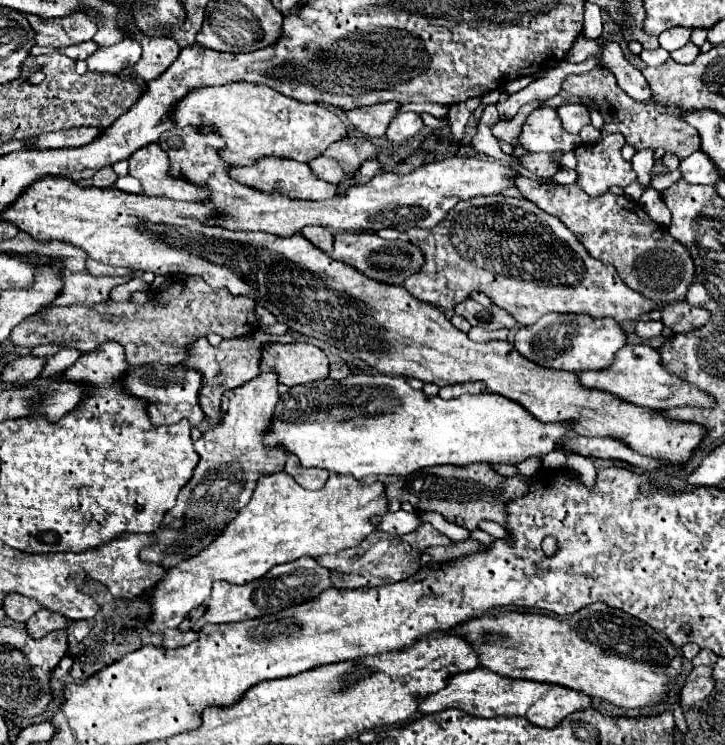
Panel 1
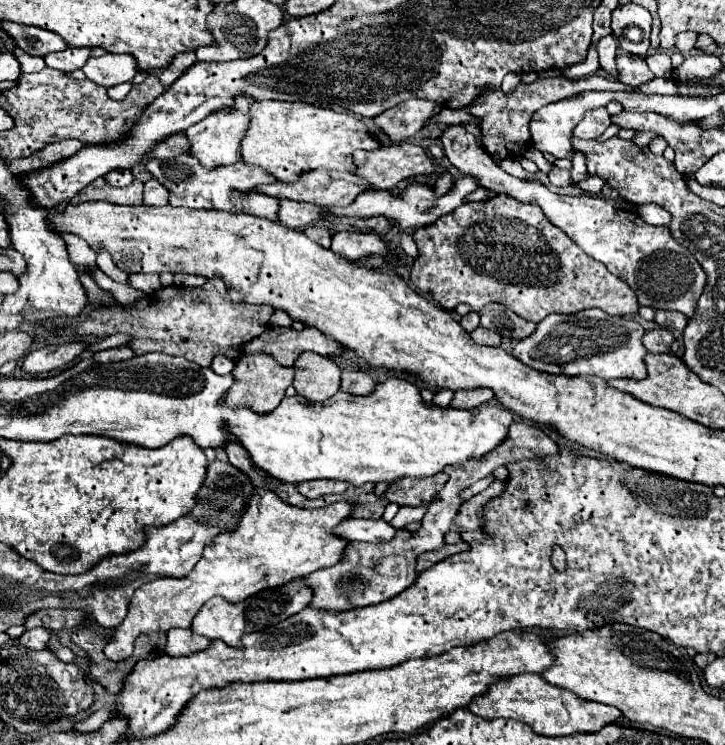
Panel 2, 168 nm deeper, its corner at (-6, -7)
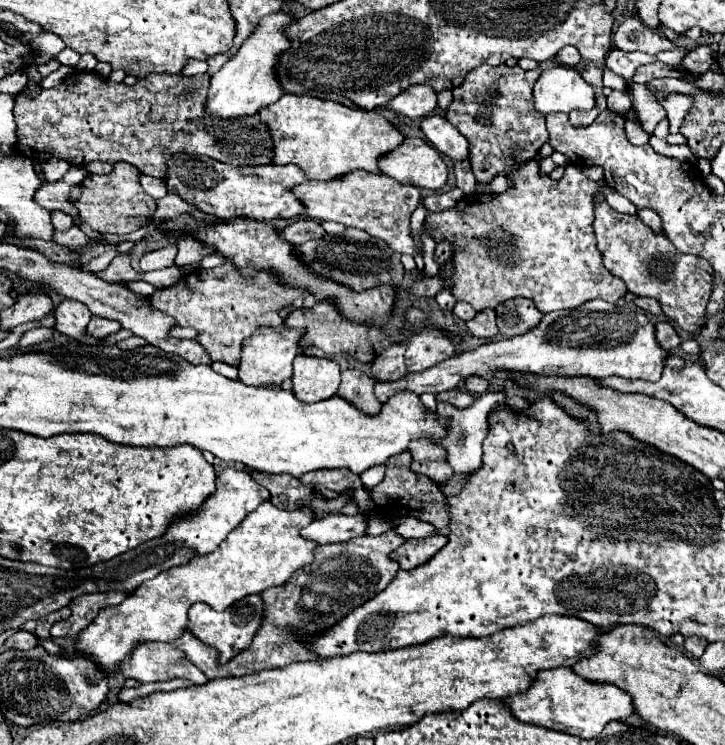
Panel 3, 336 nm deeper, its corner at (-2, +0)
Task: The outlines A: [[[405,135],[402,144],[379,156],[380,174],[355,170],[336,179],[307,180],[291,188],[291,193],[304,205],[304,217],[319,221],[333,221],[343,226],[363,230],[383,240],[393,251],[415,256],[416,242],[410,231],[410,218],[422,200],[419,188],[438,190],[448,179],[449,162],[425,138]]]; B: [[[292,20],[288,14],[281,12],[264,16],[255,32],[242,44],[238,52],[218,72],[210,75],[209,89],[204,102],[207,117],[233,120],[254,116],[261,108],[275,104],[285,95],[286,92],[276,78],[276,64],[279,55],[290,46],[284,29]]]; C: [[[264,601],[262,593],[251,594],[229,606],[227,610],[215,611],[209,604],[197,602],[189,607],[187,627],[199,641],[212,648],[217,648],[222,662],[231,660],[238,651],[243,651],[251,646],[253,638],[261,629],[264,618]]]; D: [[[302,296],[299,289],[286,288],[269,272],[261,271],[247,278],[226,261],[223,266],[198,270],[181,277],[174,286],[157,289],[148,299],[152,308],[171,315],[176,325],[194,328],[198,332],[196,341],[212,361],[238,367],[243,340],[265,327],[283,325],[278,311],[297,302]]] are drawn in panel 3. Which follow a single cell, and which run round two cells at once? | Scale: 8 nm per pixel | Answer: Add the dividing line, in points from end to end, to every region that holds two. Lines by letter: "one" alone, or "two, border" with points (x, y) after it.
A: two, border (380, 173), (390, 175), (403, 184), (412, 184), (419, 187)
B: one
C: one
D: one

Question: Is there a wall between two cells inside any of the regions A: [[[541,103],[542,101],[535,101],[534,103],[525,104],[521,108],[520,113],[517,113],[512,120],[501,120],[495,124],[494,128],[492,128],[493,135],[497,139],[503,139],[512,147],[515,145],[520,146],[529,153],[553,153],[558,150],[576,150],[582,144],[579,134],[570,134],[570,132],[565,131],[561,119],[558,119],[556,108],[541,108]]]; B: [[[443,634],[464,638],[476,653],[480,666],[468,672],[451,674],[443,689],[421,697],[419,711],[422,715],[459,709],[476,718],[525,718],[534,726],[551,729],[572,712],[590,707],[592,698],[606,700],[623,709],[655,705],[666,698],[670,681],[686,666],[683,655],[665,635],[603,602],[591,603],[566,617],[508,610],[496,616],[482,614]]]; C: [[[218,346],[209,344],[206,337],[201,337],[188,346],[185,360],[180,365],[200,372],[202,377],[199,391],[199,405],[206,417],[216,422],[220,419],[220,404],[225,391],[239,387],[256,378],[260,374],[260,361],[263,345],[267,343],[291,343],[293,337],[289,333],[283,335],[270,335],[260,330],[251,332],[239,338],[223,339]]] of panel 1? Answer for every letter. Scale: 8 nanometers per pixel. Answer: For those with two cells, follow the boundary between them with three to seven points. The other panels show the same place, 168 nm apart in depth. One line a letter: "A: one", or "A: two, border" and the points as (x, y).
A: two, border (539, 107), (533, 109), (522, 123), (520, 132), (515, 140), (517, 144)
B: two, border (480, 666), (487, 667), (505, 677), (559, 683), (586, 693), (591, 698)
C: one

